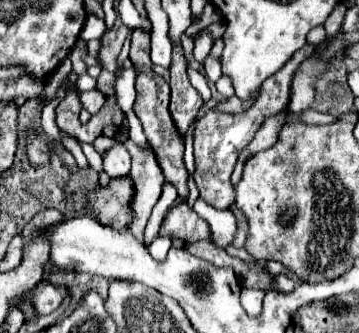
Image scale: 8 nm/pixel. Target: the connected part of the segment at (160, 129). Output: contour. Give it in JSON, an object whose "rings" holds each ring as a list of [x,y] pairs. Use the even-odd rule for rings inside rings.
{"rings":[[[136,28],[132,32],[132,46],[130,46],[130,60],[134,62],[134,66],[138,68],[138,80],[136,80],[136,116],[140,118],[142,126],[144,126],[144,134],[148,138],[148,144],[164,172],[164,178],[170,180],[178,194],[182,198],[188,196],[188,184],[186,184],[186,178],[188,178],[188,170],[184,166],[184,136],[180,134],[180,130],[174,126],[176,122],[172,120],[172,114],[170,114],[170,86],[166,84],[166,80],[162,80],[160,76],[154,76],[150,66],[150,34],[144,32],[142,28]]]}

